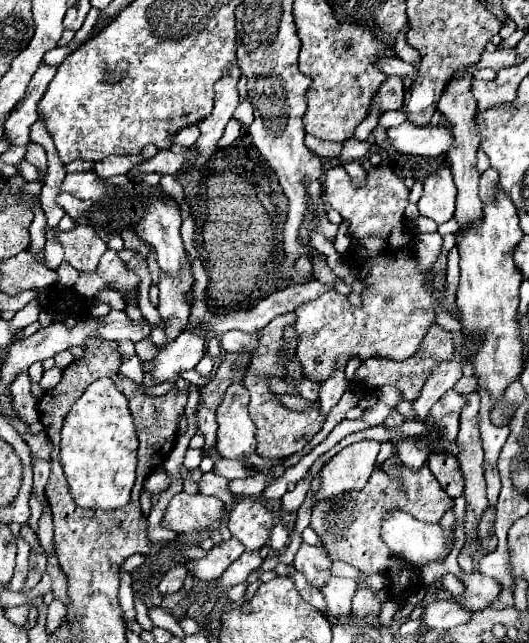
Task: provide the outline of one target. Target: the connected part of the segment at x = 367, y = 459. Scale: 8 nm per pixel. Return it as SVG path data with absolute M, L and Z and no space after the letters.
M375 440L355 442L335 454L319 474L321 490L315 492L315 504L349 490L361 490L375 470L377 454L379 442Z

